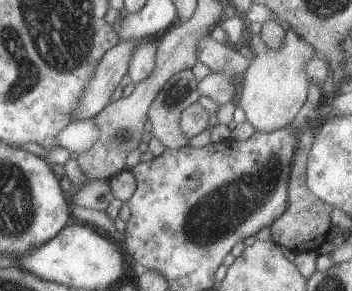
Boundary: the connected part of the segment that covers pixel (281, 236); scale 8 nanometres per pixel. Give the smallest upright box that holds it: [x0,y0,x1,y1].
[269,82,333,252]

